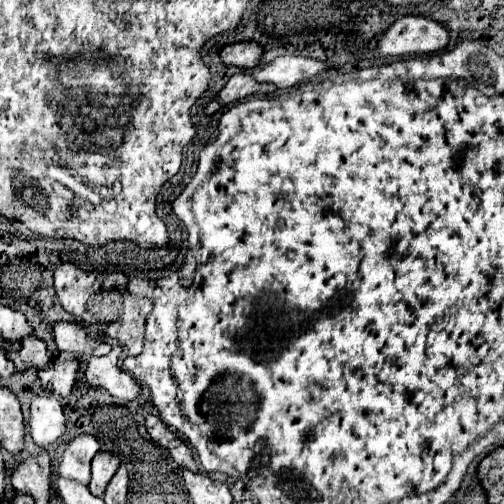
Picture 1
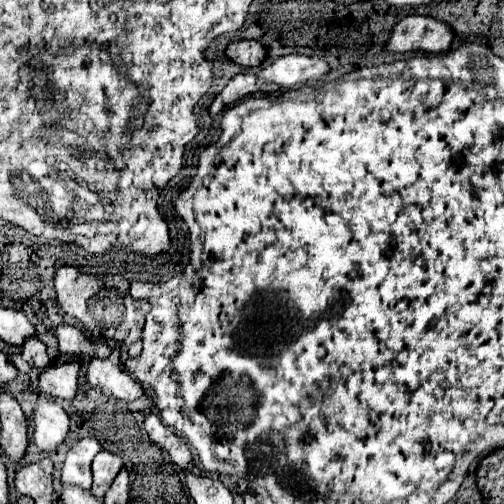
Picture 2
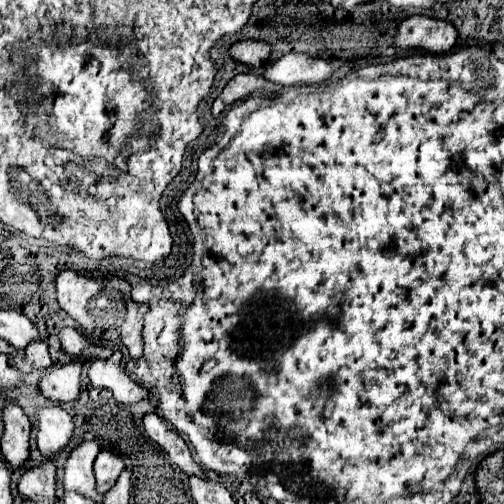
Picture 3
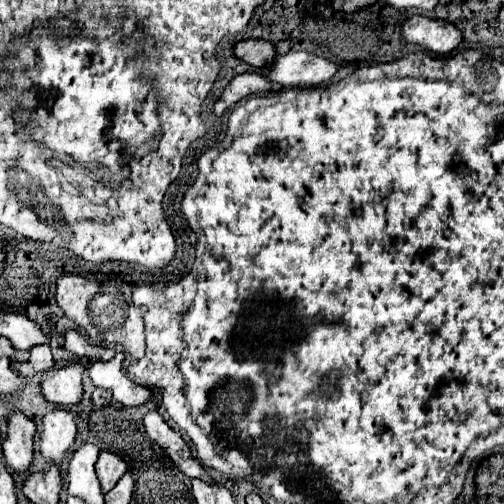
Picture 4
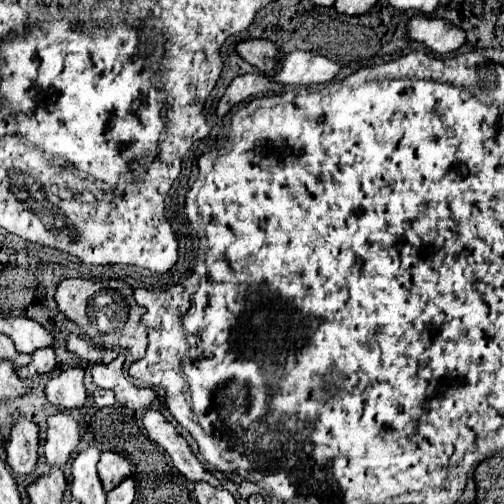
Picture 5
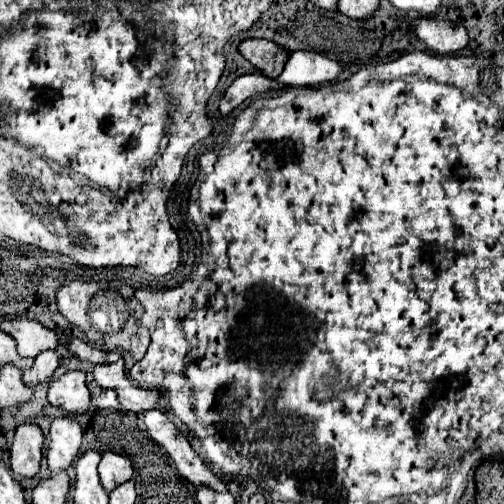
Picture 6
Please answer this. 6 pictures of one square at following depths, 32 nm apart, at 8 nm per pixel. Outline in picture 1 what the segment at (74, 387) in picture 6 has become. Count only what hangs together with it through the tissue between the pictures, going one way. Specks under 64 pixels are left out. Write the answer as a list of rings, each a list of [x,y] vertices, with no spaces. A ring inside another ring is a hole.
[[[62,360],[62,362],[50,362],[48,366],[40,368],[38,378],[44,390],[68,396],[74,388],[76,372],[78,372],[78,360]]]

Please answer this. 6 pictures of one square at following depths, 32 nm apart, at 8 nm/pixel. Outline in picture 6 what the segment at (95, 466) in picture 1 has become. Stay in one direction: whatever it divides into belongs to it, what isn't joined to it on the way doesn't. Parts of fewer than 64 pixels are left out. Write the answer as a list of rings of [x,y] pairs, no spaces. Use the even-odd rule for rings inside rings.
[[[114,452],[102,454],[102,460],[98,464],[98,472],[100,472],[100,482],[106,492],[114,490],[116,486],[120,486],[122,482],[126,482],[134,476],[130,460],[120,454],[114,454]]]

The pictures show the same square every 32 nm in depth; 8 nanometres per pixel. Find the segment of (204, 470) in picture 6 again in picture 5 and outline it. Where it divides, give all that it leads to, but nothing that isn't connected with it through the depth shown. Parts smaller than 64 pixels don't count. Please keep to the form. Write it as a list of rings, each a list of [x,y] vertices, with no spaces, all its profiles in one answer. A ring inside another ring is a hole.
[[[148,410],[144,414],[144,426],[156,444],[160,444],[172,458],[174,466],[184,474],[188,480],[204,480],[216,488],[222,488],[220,482],[204,468],[202,462],[192,454],[188,442],[178,434],[178,430],[158,412],[158,410]]]

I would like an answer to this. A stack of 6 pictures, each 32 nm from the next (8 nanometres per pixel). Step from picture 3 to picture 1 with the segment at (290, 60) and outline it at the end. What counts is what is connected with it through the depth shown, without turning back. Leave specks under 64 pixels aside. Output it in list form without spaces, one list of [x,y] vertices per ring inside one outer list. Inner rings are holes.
[[[280,56],[266,64],[264,68],[258,68],[252,72],[252,76],[258,82],[274,84],[276,88],[292,88],[294,84],[306,82],[320,74],[326,68],[324,62],[304,56]]]

